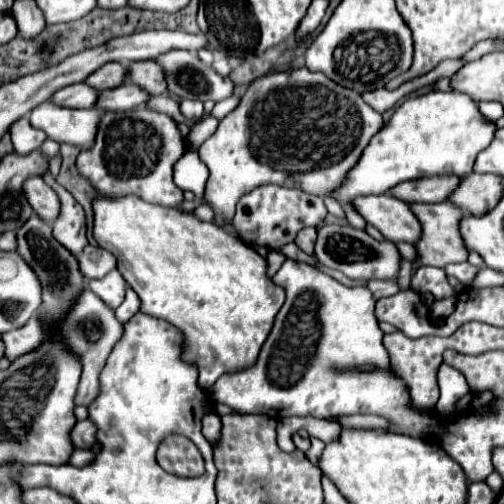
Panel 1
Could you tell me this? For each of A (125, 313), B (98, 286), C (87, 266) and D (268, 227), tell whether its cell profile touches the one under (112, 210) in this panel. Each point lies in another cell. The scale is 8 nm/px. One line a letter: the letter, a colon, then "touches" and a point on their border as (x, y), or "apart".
A: touches (136, 295)
B: touches (122, 276)
C: touches (111, 252)
D: touches (242, 240)

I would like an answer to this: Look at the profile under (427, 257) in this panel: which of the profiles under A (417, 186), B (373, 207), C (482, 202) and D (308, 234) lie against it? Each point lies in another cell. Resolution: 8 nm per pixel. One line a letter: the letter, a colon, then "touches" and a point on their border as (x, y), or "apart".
A: touches (428, 202)
B: touches (418, 221)
C: touches (457, 206)
D: apart

